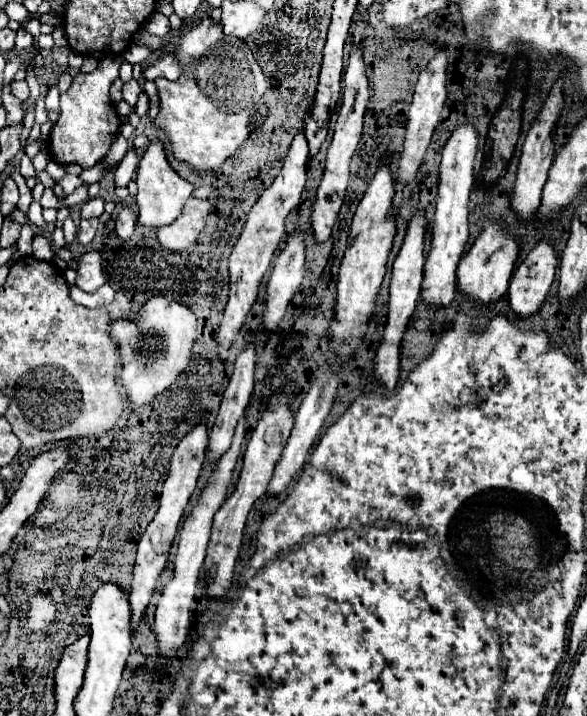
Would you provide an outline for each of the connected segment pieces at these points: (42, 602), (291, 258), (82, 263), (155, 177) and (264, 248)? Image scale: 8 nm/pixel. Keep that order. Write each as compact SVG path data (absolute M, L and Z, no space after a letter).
M37 595L29 603L29 627L33 631L47 631L49 625L57 619L55 603L47 595Z
M305 231L289 235L283 251L277 255L269 283L267 283L267 309L263 315L263 327L273 331L285 309L299 289L305 275Z
M99 251L85 253L77 263L77 279L75 285L83 289L85 293L93 293L97 287L101 287L107 281L103 273L103 259Z
M161 139L149 141L149 145L147 145L147 149L145 149L145 153L139 161L135 181L137 181L137 187L139 187L139 193L135 197L137 205L139 205L139 223L145 225L145 227L153 227L153 229L173 223L179 217L185 201L191 197L191 191L193 191L193 185L189 181L185 181L183 177L179 177L171 169Z
M303 127L297 131L293 143L291 143L291 149L277 173L277 177L273 179L273 183L261 193L261 197L255 201L255 205L251 207L251 211L247 213L247 221L245 221L245 227L231 251L231 257L229 257L229 273L231 273L231 283L229 283L229 303L225 307L225 317L221 321L221 327L219 327L219 335L217 335L217 341L219 341L219 357L221 359L227 359L229 355L229 345L237 339L237 333L253 305L253 301L257 299L257 289L259 289L259 283L265 275L265 271L269 269L269 263L271 263L271 257L285 233L285 217L289 215L289 211L293 207L297 207L301 203L301 191L305 187L305 179L307 179L307 163L309 163L309 145L307 145L307 139L305 139L305 131Z

